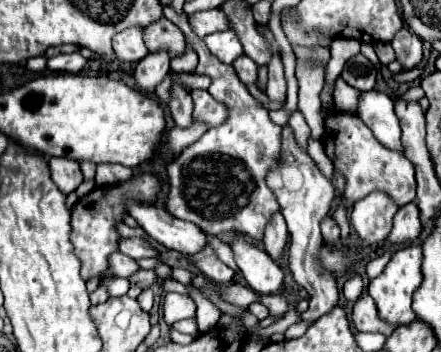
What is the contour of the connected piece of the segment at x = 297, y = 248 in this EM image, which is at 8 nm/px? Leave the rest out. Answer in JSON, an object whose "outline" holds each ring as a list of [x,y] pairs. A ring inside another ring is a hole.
{"outline":[[[290,126],[282,128],[282,164],[268,174],[266,178],[268,186],[274,190],[278,202],[280,202],[280,212],[288,224],[290,232],[290,272],[294,280],[303,286],[309,296],[309,308],[300,314],[302,320],[316,320],[322,314],[326,314],[334,304],[338,302],[338,290],[334,284],[334,276],[324,270],[322,262],[318,262],[318,250],[322,246],[322,236],[320,236],[320,222],[328,216],[332,200],[334,200],[334,190],[332,184],[320,174],[312,158],[300,150],[300,146],[294,142]]]}

